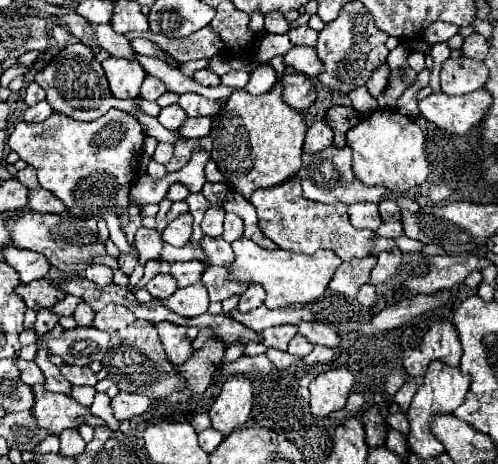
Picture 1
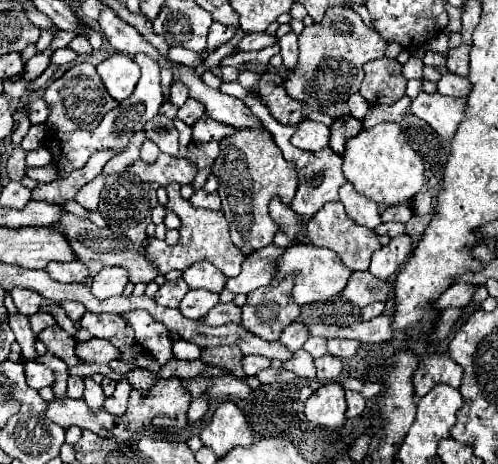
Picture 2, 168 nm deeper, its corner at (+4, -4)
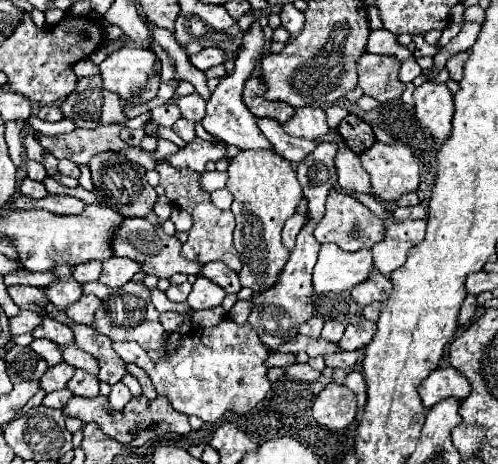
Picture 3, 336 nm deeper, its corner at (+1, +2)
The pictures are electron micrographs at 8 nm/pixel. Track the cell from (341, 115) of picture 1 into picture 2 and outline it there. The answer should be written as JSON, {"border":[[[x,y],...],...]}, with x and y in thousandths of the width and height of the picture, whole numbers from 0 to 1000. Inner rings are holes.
{"border":[[[679,252],[667,265],[667,291],[663,291],[663,321],[679,334],[691,334],[691,313],[699,300],[719,291],[727,282],[727,265],[711,252]]]}

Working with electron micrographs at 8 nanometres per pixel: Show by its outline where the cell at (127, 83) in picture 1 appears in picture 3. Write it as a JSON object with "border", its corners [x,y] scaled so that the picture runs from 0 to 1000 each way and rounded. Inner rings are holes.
{"border":[[[243,101],[243,106],[227,110],[227,114],[199,140],[211,192],[235,200],[247,218],[271,209],[271,205],[283,196],[283,183],[291,179],[291,166],[307,153],[307,131],[311,131],[311,119],[307,119],[299,106],[287,106],[287,101]]]}

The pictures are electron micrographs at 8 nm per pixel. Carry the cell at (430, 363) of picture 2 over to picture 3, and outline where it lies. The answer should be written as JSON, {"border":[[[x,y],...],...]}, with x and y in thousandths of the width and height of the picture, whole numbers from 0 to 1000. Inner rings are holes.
{"border":[[[878,791],[861,804],[861,813],[845,825],[841,851],[853,881],[865,881],[869,869],[894,860],[894,856],[918,856],[934,860],[946,843],[942,821],[910,791]]]}

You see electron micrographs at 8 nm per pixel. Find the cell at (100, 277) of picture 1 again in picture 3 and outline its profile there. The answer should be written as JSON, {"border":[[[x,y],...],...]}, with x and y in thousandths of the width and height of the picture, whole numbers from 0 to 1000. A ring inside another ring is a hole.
{"border":[[[219,554],[207,567],[199,610],[231,623],[231,619],[243,619],[243,614],[259,610],[263,597],[279,584],[283,584],[283,571],[275,571],[275,563],[267,563],[259,554]]]}

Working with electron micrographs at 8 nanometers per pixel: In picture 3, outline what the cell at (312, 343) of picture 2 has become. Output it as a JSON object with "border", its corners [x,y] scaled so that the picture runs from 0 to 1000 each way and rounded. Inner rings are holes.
{"border":[[[665,688],[665,692],[653,696],[653,705],[649,705],[649,713],[645,713],[645,731],[661,735],[661,739],[681,739],[689,713],[693,713],[693,700],[685,700],[681,692]]]}

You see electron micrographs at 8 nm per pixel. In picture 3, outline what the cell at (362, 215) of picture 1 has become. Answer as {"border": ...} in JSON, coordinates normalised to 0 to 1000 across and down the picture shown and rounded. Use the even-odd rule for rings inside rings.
{"border":[[[657,287],[653,295],[645,295],[645,304],[673,304],[673,308],[681,313],[681,330],[677,330],[677,343],[673,343],[681,399],[685,399],[689,407],[697,407],[697,412],[749,420],[745,394],[741,394],[741,377],[737,377],[733,364],[725,360],[717,334],[689,313],[685,291],[681,291],[681,287]]]}

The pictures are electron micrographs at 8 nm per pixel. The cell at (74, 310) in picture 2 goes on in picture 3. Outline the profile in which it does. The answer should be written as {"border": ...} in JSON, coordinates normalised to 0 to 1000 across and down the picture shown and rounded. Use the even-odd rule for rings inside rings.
{"border":[[[118,571],[118,575],[110,575],[110,584],[114,584],[114,593],[118,593],[118,610],[94,619],[90,631],[94,631],[98,649],[102,649],[114,666],[131,670],[131,666],[139,666],[139,657],[147,657],[151,649],[159,649],[159,640],[163,640],[167,631],[163,631],[159,610],[143,597],[143,575],[139,575],[139,571]]]}

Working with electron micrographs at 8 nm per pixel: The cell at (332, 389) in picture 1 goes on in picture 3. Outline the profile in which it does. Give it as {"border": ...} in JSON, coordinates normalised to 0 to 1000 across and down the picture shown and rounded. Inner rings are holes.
{"border":[[[661,825],[629,869],[629,899],[657,925],[689,925],[713,903],[709,843],[681,825]]]}

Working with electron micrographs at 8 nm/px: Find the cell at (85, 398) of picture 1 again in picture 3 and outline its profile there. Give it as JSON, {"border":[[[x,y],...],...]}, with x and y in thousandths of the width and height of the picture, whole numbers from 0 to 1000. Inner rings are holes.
{"border":[[[70,731],[70,735],[62,739],[62,752],[66,752],[78,769],[86,769],[98,787],[114,787],[114,782],[127,778],[122,748],[118,748],[114,739],[98,735],[98,731]]]}

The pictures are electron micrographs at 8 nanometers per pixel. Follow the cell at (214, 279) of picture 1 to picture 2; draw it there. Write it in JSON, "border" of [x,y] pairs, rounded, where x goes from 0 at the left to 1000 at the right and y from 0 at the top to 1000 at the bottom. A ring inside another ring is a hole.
{"border":[[[538,528],[530,532],[526,550],[502,550],[486,567],[486,584],[478,597],[466,597],[454,606],[454,623],[466,631],[502,631],[550,601],[550,575],[558,571],[558,558],[570,550],[570,532]]]}

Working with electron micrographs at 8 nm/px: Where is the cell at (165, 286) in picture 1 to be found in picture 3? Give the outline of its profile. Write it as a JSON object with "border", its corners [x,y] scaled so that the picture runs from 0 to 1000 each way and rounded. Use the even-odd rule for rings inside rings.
{"border":[[[363,610],[363,614],[339,614],[331,636],[339,640],[339,649],[371,649],[380,627],[384,627],[384,610]]]}

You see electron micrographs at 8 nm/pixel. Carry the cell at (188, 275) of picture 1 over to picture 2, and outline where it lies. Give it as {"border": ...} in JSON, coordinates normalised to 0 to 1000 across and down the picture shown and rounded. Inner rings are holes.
{"border":[[[390,567],[382,580],[369,584],[369,606],[382,623],[418,623],[430,631],[446,631],[454,614],[454,593],[438,584],[426,567]]]}

